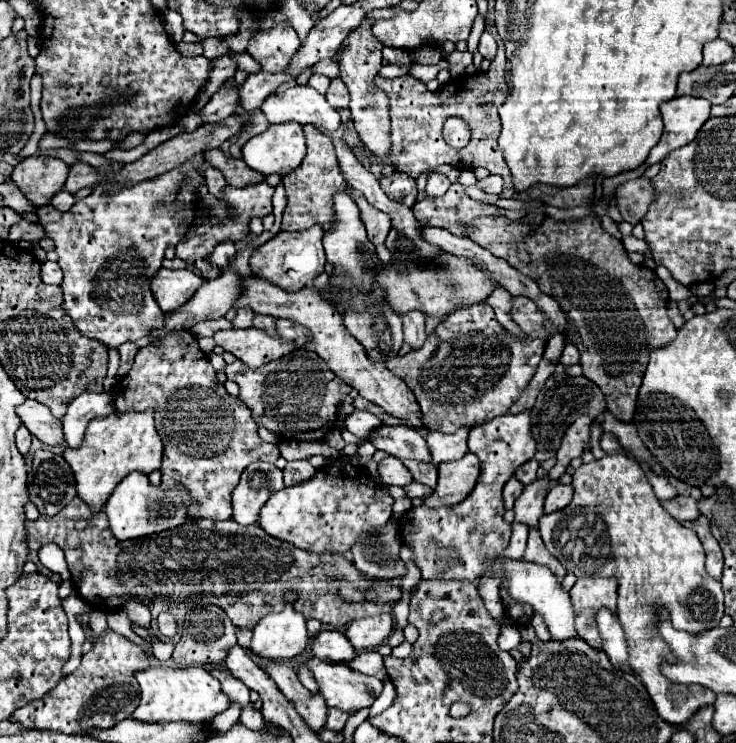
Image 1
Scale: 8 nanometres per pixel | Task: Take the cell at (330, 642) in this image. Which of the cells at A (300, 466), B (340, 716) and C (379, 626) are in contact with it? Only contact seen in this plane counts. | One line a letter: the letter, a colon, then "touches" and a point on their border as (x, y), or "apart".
A: apart
B: apart
C: touches (350, 642)

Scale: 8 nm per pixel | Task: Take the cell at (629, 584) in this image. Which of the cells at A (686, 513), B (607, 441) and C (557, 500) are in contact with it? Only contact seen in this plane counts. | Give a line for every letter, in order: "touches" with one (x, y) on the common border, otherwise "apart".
A: touches (671, 514)
B: touches (614, 453)
C: touches (564, 506)

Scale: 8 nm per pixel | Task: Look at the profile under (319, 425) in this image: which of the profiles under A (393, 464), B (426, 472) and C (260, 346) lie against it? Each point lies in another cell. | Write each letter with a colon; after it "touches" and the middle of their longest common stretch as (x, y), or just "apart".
A: apart
B: apart
C: touches (266, 362)

